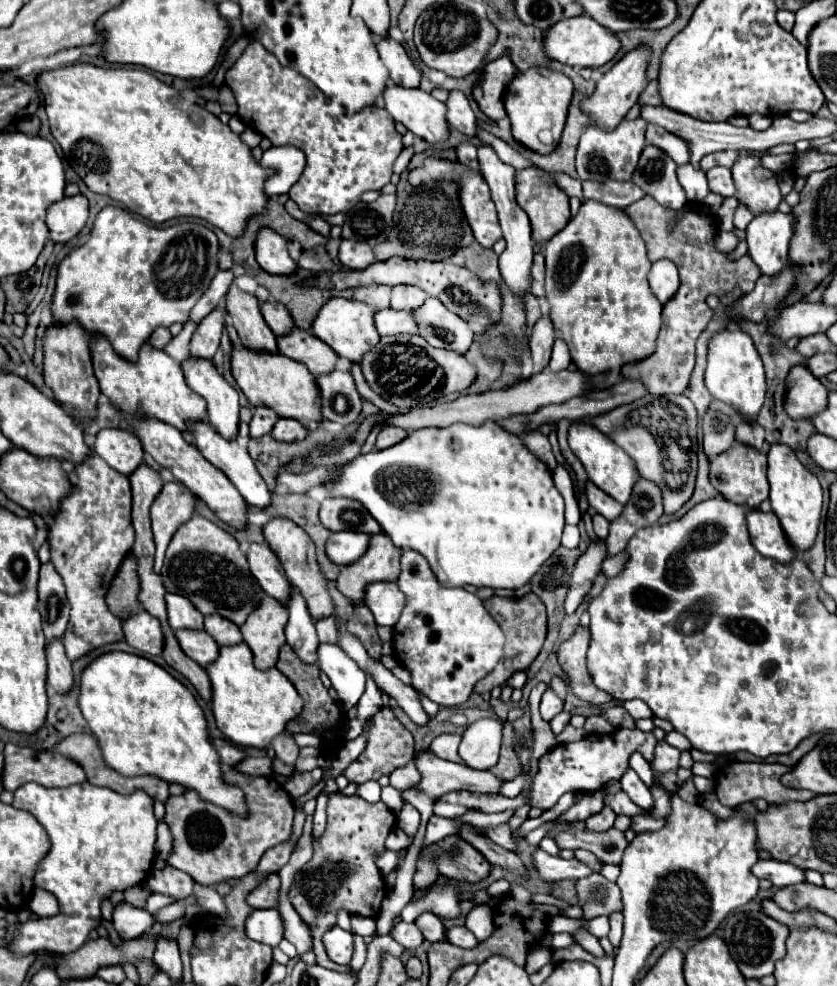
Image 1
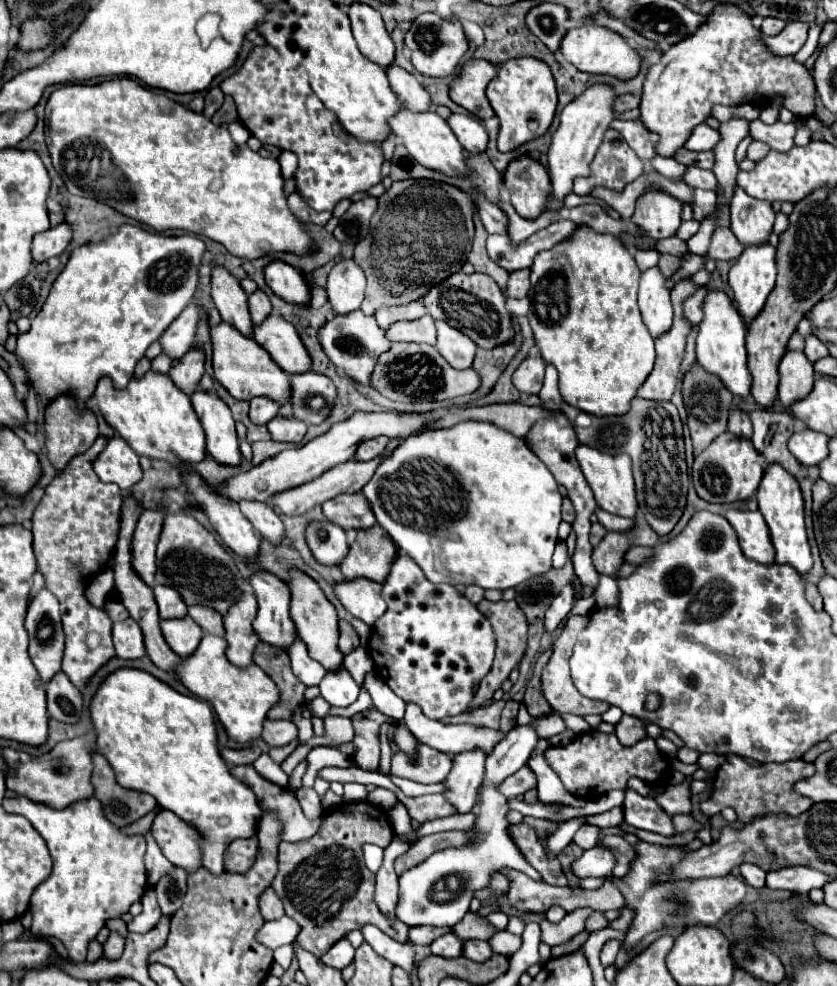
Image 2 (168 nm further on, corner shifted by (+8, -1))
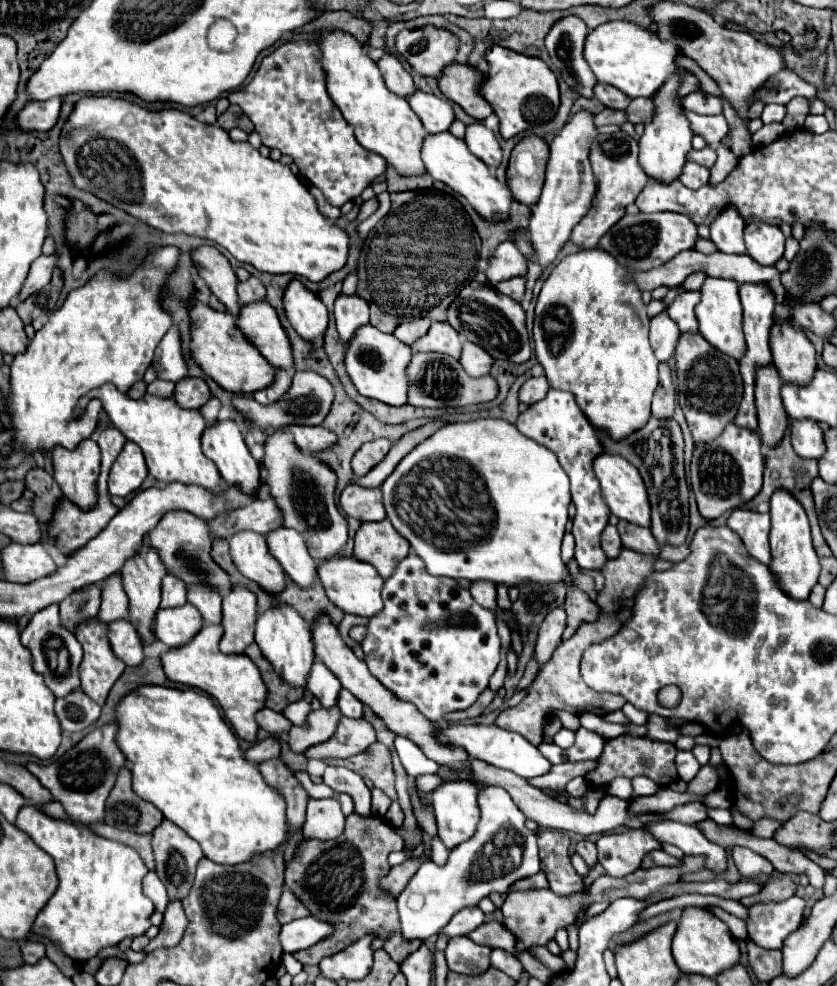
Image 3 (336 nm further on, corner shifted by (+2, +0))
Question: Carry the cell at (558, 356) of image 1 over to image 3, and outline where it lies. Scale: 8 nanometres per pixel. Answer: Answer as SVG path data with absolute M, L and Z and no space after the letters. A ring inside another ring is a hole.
M549 388L547 396L543 400L539 400L531 408L527 408L523 414L519 414L519 420L515 426L523 436L549 448L557 456L565 474L569 476L573 504L577 506L573 530L571 530L575 536L575 560L583 570L599 570L607 560L605 552L601 550L599 536L607 524L609 508L601 498L599 480L591 466L593 458L603 452L595 428L589 424L587 416L581 412L581 408L577 408L575 396L565 390L555 390L555 388Z

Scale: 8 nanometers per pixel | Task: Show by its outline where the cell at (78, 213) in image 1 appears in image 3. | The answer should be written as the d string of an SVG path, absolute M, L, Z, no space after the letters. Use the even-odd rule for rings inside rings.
M43 254L43 256L39 256L39 258L31 264L29 276L27 276L27 280L25 280L23 288L21 288L21 294L19 294L21 300L25 300L25 298L31 296L35 290L39 290L39 288L43 288L45 284L49 284L51 272L53 272L57 260L59 260L57 254Z

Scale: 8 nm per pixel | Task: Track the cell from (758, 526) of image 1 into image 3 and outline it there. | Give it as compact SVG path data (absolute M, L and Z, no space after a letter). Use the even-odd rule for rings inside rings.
M737 508L731 512L727 526L739 534L743 544L747 546L749 554L759 560L761 564L771 562L771 548L769 548L769 514L759 514L751 510Z

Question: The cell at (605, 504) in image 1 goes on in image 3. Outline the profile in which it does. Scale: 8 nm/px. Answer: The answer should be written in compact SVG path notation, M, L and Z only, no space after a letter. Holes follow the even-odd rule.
M619 520L617 530L621 534L623 546L631 548L635 552L647 552L647 554L659 554L659 544L653 538L649 528L641 528L639 524L629 524L625 520Z

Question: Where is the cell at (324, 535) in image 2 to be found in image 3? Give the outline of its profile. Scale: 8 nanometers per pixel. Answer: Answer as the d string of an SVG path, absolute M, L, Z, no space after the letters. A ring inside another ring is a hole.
M281 430L267 438L263 462L269 472L265 482L269 484L271 496L277 500L279 508L285 514L283 526L297 530L305 538L313 560L325 562L333 556L339 556L347 544L347 522L339 514L335 504L333 490L337 484L337 476L333 474L333 470L321 464L315 456L303 454L295 446L293 436Z

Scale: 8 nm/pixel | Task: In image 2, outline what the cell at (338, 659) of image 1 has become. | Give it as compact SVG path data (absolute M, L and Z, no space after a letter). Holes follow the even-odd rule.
M341 669L335 673L329 671L321 681L319 689L325 701L329 701L329 705L335 705L335 707L349 707L353 701L357 701L357 695L359 695L359 685L353 681L347 669Z

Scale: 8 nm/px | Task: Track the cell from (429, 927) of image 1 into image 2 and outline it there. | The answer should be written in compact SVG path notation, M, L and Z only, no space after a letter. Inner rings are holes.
M447 933L431 943L433 955L441 957L461 957L463 955L463 941L455 933Z

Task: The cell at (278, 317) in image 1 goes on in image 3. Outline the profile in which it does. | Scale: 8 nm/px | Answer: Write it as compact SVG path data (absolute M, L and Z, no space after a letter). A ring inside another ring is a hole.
M251 276L251 278L245 280L245 282L239 282L237 294L239 294L239 302L241 302L241 304L263 302L265 296L267 296L263 282L261 282L259 278L255 278L255 276Z

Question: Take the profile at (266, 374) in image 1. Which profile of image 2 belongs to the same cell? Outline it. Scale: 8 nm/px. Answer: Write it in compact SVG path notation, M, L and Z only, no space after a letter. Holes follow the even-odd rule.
M221 321L219 325L209 329L211 343L213 343L213 371L215 379L235 397L235 399L247 399L249 397L269 397L273 401L285 403L291 397L291 375L283 373L269 357L269 353L255 343L251 337L241 335L233 325L227 325Z

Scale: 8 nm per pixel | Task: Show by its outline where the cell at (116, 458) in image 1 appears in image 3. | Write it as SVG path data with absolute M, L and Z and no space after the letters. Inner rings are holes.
M125 442L125 448L119 452L109 472L109 492L113 496L127 496L139 490L147 474L141 448L135 442Z

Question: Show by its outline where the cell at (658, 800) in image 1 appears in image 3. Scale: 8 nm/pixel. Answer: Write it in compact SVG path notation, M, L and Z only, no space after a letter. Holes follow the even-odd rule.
M703 766L701 770L699 770L699 774L687 784L687 794L691 794L691 796L705 796L705 794L709 794L711 790L715 790L717 788L717 772L715 772L715 768L713 766Z

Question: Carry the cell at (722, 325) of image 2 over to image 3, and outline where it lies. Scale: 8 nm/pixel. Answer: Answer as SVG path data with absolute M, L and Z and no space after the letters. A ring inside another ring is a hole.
M707 278L701 286L703 298L697 304L697 320L699 320L699 332L701 336L713 344L719 352L725 352L727 356L733 356L735 360L741 360L745 354L745 338L743 338L743 312L739 302L739 286L733 280L721 280L721 278Z

